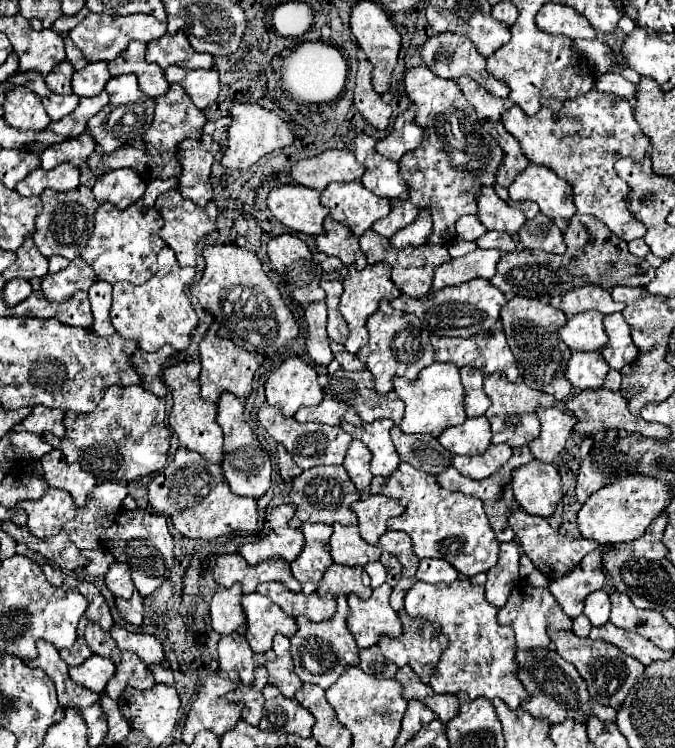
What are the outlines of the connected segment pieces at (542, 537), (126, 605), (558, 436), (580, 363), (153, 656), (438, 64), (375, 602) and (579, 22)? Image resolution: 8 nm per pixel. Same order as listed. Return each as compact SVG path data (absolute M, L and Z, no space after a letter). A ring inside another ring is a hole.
M517 508L511 518L509 518L509 526L513 528L513 532L517 534L525 554L531 558L531 562L535 564L537 570L541 570L547 578L561 578L567 572L571 572L575 566L579 566L579 562L599 546L599 542L595 540L587 540L587 538L567 538L563 534L559 534L557 530L553 530L549 526L549 522L541 516L531 516L527 514L523 508Z
M135 592L133 598L129 598L129 600L119 598L117 600L117 608L119 608L123 620L127 620L133 626L141 626L141 620L143 620L143 598L141 598L139 592Z
M557 406L539 408L537 414L541 420L541 434L533 442L529 442L529 450L537 460L553 462L553 458L565 448L565 442L571 436L577 418Z
M575 352L567 364L569 382L579 388L601 388L609 372L609 364L599 352Z
M113 626L111 636L115 638L115 642L121 650L135 652L145 664L159 664L165 658L161 642L153 634L133 634L119 626Z
M451 32L433 34L433 36L425 42L425 46L423 46L423 50L421 50L421 60L423 60L423 64L425 64L429 70L433 70L433 72L435 72L437 76L441 76L441 78L471 76L479 86L483 86L485 90L489 90L489 92L491 92L493 96L497 96L497 98L507 98L507 94L509 94L509 88L507 88L501 80L493 78L493 76L485 70L485 58L475 50L473 42L471 42L467 36L463 36L463 34L451 34Z
M389 584L375 588L369 600L361 600L355 594L347 596L351 608L347 624L359 648L375 646L381 634L389 638L397 638L399 634L403 634L401 620L397 612L389 606L389 596L391 596Z
M545 4L537 14L537 26L549 34L563 34L573 40L595 38L595 28L589 20L563 4Z

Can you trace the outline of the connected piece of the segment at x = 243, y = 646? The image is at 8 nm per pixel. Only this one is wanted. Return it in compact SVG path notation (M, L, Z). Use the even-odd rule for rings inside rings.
M229 634L221 636L219 640L219 670L221 674L225 672L239 672L239 680L243 686L251 686L253 682L253 670L267 660L265 654L255 654L245 636L241 634Z

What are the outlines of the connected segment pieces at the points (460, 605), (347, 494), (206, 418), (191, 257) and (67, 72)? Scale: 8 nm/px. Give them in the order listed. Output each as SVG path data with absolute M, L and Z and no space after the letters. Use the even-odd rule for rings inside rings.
M455 580L451 584L427 584L427 582L415 582L415 586L411 586L411 590L405 596L405 610L409 616L421 616L431 620L433 624L437 624L443 634L447 634L449 638L449 646L443 652L439 664L435 666L433 674L431 674L431 688L437 694L457 694L457 692L465 692L469 698L501 698L505 700L505 704L513 710L519 708L523 700L527 700L527 690L523 688L523 684L517 678L517 662L515 662L515 636L513 630L509 630L509 626L501 626L497 622L497 608L491 606L485 600L485 588L481 584L473 584L471 580Z
M315 466L311 470L305 470L293 480L291 488L291 504L297 506L297 512L293 514L289 526L291 528L301 528L303 522L319 522L319 524L357 524L357 516L351 510L351 504L361 498L359 490L353 488L355 484L351 482L347 470L343 466Z
M193 360L193 362L181 362L163 372L163 380L171 388L171 396L173 396L173 410L169 416L169 424L177 432L181 448L199 452L209 462L219 464L223 458L223 432L221 426L215 422L217 406L205 402L199 396L199 370L201 370L199 360Z
M177 188L161 194L155 202L155 208L161 212L165 226L161 228L161 238L163 242L177 254L179 266L195 266L195 248L201 242L203 236L215 230L215 220L217 220L217 204L209 202L207 206L197 206L189 198L183 198Z
M65 60L65 62L59 62L59 64L47 74L45 82L47 82L47 86L49 86L51 92L67 96L67 94L73 94L73 90L71 90L71 78L73 78L73 74L75 74L73 66Z

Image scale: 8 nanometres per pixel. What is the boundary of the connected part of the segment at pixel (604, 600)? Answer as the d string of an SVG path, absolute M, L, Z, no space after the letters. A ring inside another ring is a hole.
M597 590L587 596L585 612L583 612L593 626L609 622L609 594L605 590Z

